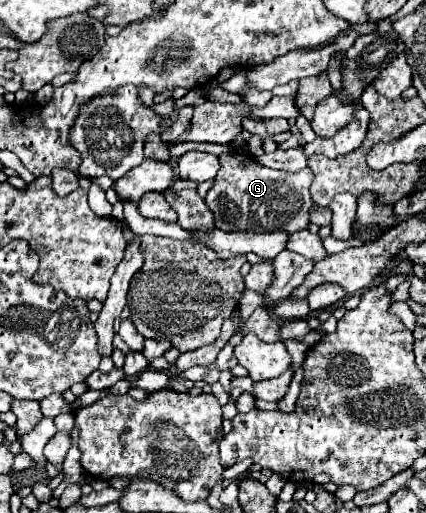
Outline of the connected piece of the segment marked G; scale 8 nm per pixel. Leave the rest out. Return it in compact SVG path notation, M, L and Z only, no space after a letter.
M228 151L220 157L220 169L212 189L206 193L206 205L214 213L214 225L226 231L298 231L308 225L310 183L314 179L308 167L286 173L260 165L246 151Z

